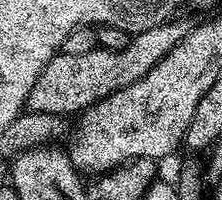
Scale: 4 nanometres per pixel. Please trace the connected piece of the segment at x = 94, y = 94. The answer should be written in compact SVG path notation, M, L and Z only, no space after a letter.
M181 16L168 22L162 22L156 28L141 30L131 37L126 48L119 51L108 51L95 48L79 54L59 52L40 72L36 84L32 84L32 92L28 106L33 113L46 112L63 116L81 115L89 106L95 106L112 92L120 88L128 88L128 84L136 84L140 76L152 72L180 40L192 29L191 23L186 23Z

